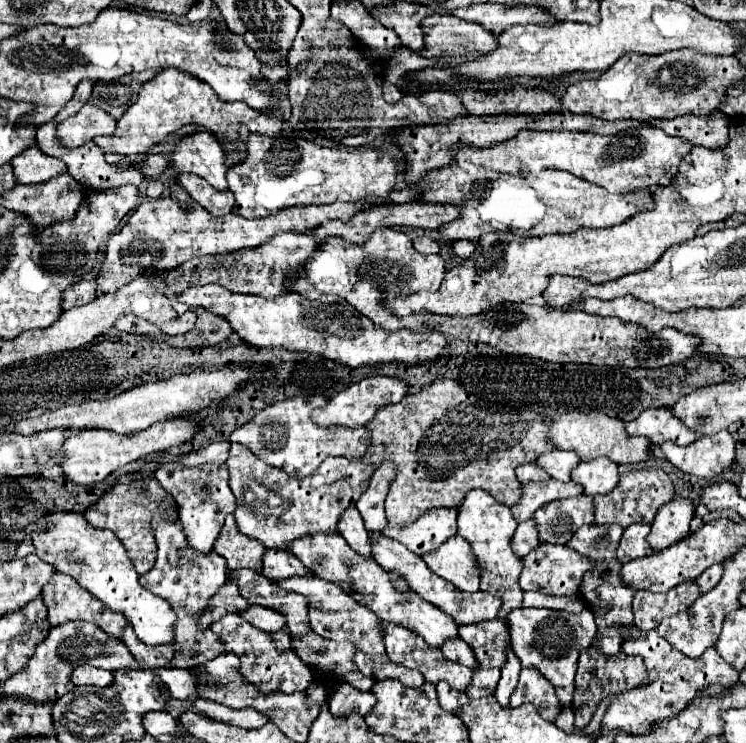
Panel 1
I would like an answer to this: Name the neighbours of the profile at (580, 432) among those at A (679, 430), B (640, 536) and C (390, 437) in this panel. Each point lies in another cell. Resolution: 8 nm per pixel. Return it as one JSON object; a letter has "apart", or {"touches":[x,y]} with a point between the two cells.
{"A":{"touches":[636,435]},"B":"apart","C":{"touches":[547,435]}}

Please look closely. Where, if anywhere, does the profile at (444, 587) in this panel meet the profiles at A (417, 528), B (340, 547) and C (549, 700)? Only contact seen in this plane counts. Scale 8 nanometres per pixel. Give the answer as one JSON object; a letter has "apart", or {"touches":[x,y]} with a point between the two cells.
{"A":{"touches":[402,544]},"B":{"touches":[434,605]},"C":"apart"}

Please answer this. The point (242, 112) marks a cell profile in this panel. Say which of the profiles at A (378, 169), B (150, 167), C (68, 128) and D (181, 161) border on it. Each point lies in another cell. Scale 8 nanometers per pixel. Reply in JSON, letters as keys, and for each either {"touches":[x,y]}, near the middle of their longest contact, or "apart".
{"A":{"touches":[253,133]},"B":{"touches":[146,155]},"C":{"touches":[109,134]},"D":{"touches":[213,133]}}

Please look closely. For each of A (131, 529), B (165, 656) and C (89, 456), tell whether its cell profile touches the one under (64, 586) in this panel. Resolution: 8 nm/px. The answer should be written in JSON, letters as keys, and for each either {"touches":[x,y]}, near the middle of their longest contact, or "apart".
{"A":"apart","B":{"touches":[122,631]},"C":"apart"}

